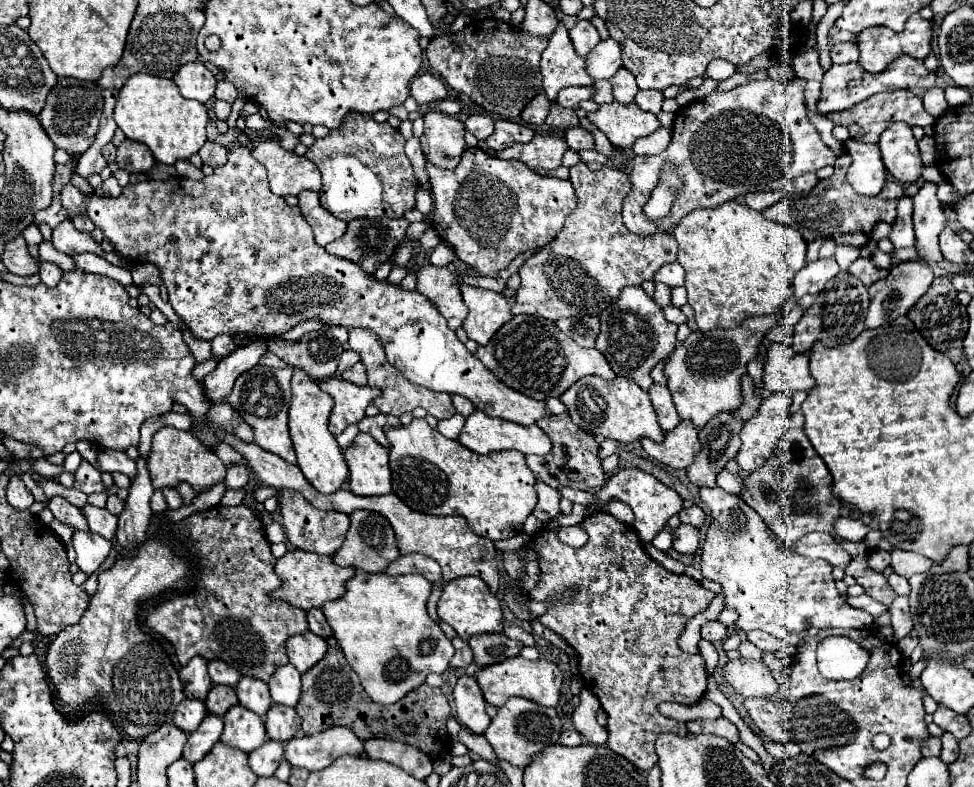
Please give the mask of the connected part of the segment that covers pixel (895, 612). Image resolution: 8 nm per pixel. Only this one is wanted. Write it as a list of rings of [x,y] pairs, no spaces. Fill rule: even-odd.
[[[896,596],[889,607],[891,614],[891,626],[893,628],[893,640],[899,642],[901,638],[909,636],[913,629],[913,620],[911,618],[910,605],[907,596]]]

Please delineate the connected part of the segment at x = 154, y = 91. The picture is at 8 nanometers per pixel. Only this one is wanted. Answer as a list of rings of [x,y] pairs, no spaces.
[[[143,72],[131,76],[123,84],[115,104],[117,126],[125,132],[129,140],[147,144],[155,160],[163,164],[189,160],[193,154],[197,154],[203,142],[207,140],[205,136],[207,120],[209,120],[209,114],[205,104],[183,98],[173,80],[143,74]]]

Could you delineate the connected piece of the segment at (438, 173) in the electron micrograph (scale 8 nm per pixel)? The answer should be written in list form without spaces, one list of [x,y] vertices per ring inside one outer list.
[[[467,148],[459,166],[453,170],[441,170],[433,164],[427,164],[431,194],[433,194],[433,228],[439,236],[453,246],[457,258],[473,266],[481,276],[497,278],[509,262],[527,250],[537,250],[549,244],[555,234],[561,230],[565,218],[575,208],[575,190],[569,180],[555,176],[541,176],[527,168],[519,160],[501,160],[487,156],[481,148]]]

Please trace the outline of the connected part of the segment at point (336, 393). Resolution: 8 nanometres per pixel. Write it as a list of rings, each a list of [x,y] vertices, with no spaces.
[[[329,378],[319,382],[319,386],[333,396],[335,406],[329,418],[329,432],[341,434],[347,426],[357,424],[365,416],[365,408],[381,394],[377,388],[355,386],[341,378]]]

